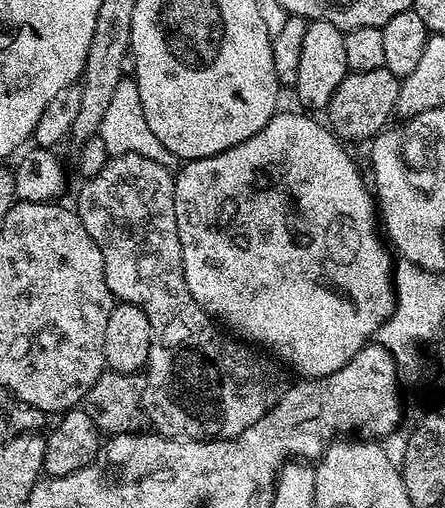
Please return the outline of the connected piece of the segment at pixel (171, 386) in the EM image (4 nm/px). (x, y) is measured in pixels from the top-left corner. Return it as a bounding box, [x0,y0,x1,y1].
[77,155,281,439]

